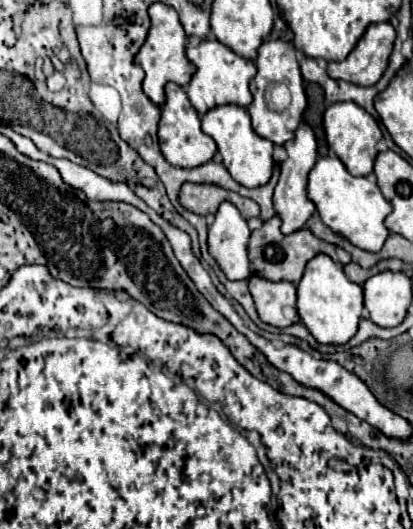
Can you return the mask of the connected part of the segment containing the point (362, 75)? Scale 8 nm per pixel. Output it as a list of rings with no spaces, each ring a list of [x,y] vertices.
[[[390,22],[370,24],[346,60],[328,64],[328,76],[358,86],[376,84],[388,66],[394,38],[396,30]]]

